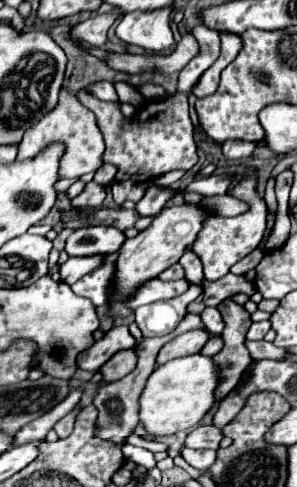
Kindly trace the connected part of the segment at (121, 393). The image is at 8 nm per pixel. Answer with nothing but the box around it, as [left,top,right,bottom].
[94,314,206,442]

